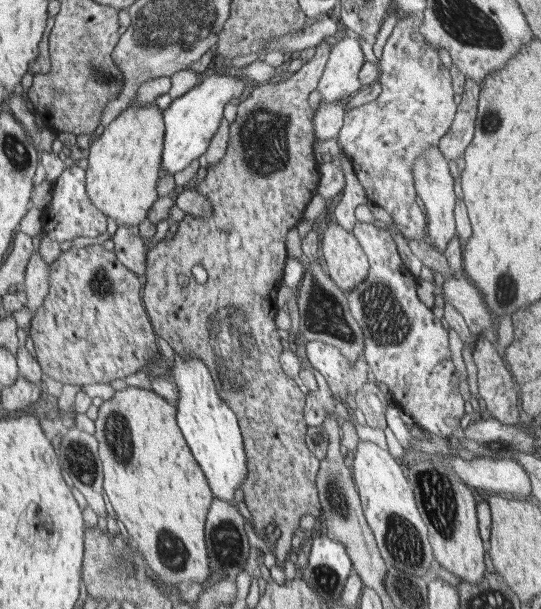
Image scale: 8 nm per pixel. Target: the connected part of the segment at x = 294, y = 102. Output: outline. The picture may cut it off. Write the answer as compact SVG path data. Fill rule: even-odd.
M324 38L324 41L321 44L315 46L317 50L313 55L313 58L309 60L309 62L303 64L301 69L294 72L290 78L286 79L284 82L275 79L272 82L260 85L253 90L247 99L238 102L236 119L229 124L230 135L225 156L216 164L214 170L207 173L205 180L199 182L195 187L195 190L199 191L201 195L205 195L205 197L211 201L213 214L208 218L195 218L195 216L191 216L191 214L186 214L184 220L179 222L179 230L177 230L176 234L166 236L148 251L146 268L147 281L143 288L142 303L144 304L146 314L157 338L161 337L163 340L166 340L176 354L183 355L186 351L194 352L196 356L199 356L200 360L204 361L212 373L220 397L234 410L234 413L238 418L238 423L242 435L244 436L246 455L248 456L247 470L250 470L251 468L251 472L248 473L248 478L246 478L241 488L244 492L247 508L253 516L253 519L250 522L253 524L258 534L263 537L265 528L267 528L271 522L275 522L277 527L280 528L281 535L276 545L272 547L272 551L274 554L277 554L277 560L279 560L279 562L285 560L287 552L293 551L293 548L291 547L291 538L293 538L295 530L300 528L299 519L301 516L304 514L311 514L314 518L318 518L322 514L321 503L318 497L318 488L316 485L320 460L317 460L305 443L305 434L307 434L308 427L307 421L304 417L306 395L301 391L301 388L299 388L297 383L295 383L291 377L288 377L285 374L285 371L282 370L280 363L280 354L283 351L283 347L281 346L282 338L279 336L279 330L277 330L278 328L275 324L275 317L277 316L277 310L279 308L279 306L276 305L277 289L280 284L282 284L285 262L288 260L288 254L285 247L287 233L291 229L297 227L302 221L303 213L308 203L315 195L315 191L317 191L317 183L319 183L319 165L321 162L315 161L315 156L313 155L313 143L317 140L315 136L315 126L313 126L314 111L313 108L311 108L311 103L309 103L309 94L318 87L318 82L325 70L332 44L333 40L327 40L327 38ZM194 266L202 266L207 271L208 278L206 283L199 284L193 282L191 268ZM179 274L183 274L183 276L189 278L189 285L182 286L177 283L177 276L179 276Z

